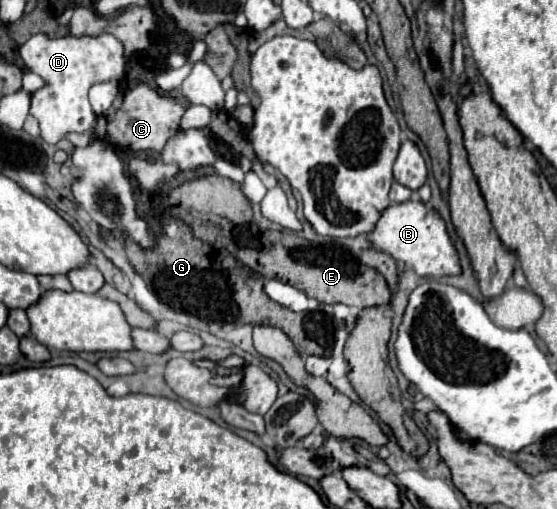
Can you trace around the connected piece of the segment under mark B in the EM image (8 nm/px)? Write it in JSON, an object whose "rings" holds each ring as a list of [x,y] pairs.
{"rings":[[[422,200],[392,204],[386,208],[386,214],[382,214],[370,236],[378,250],[390,254],[396,262],[408,264],[418,276],[442,278],[462,274],[458,252],[452,238],[448,236],[446,222],[438,210],[430,210]]]}

